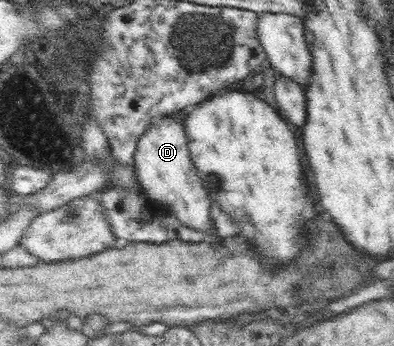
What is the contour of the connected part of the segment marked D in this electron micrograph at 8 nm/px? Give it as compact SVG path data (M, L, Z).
M178 115L155 116L141 132L133 154L137 184L175 213L185 226L209 228L208 192L190 157L183 122Z

